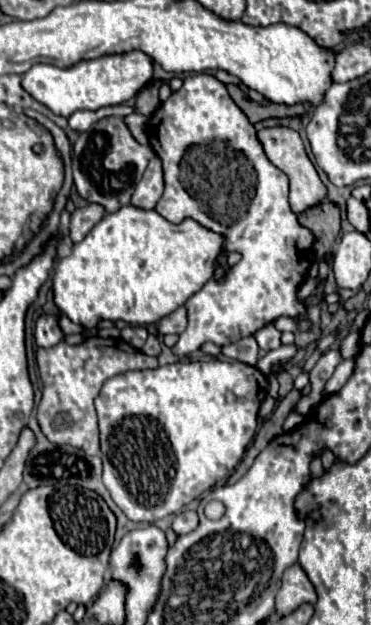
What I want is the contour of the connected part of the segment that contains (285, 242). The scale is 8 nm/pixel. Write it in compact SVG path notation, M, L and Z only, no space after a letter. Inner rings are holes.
M211 74L189 76L185 78L183 86L153 112L149 122L149 142L155 154L161 158L165 180L165 192L155 210L175 224L183 218L197 220L201 226L225 236L225 252L237 250L243 256L241 262L227 274L223 284L209 280L197 294L187 300L185 306L189 312L189 324L187 330L179 336L179 342L171 348L173 354L187 356L199 350L205 342L213 342L217 346L233 344L245 336L255 334L259 328L271 324L279 316L299 318L303 330L307 330L309 322L305 320L305 308L295 294L313 260L313 234L299 226L297 216L291 212L287 202L287 176L277 166L273 166L273 162L269 162L261 142L257 142L255 126L245 118L245 112L233 102L233 98L229 98L227 86ZM215 132L229 132L229 138L219 138Z

